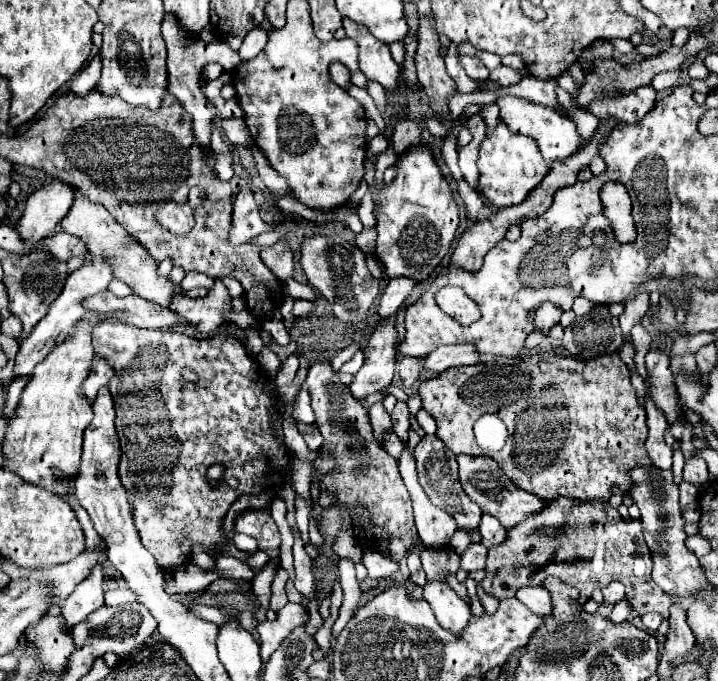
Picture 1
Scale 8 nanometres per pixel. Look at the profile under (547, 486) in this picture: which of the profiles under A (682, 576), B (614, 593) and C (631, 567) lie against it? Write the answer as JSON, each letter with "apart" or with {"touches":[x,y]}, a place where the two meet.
{"A":{"touches":[630,475]},"B":"apart","C":{"touches":[577,501]}}

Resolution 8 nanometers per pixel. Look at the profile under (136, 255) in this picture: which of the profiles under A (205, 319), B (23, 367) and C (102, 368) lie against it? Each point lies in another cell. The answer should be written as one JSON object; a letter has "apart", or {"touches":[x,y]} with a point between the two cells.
{"A":{"touches":[170,298]},"B":{"touches":[108,262]},"C":"apart"}

